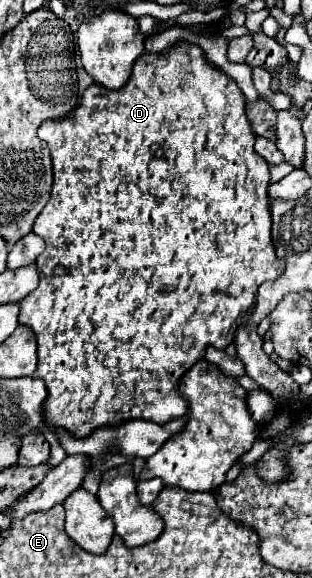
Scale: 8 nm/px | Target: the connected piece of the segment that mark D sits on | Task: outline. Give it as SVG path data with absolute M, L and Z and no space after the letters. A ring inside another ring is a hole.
M178 41L170 47L166 47L164 51L146 51L134 65L134 71L132 71L132 77L128 79L128 83L118 89L118 91L110 91L110 89L104 89L102 85L98 83L92 83L80 103L76 105L76 109L70 111L70 115L66 117L60 117L60 119L54 119L54 121L44 121L38 129L38 137L44 139L48 143L48 149L50 149L50 155L52 155L52 165L54 165L54 183L52 183L52 191L50 191L50 201L46 203L46 207L42 209L42 213L38 215L36 223L34 223L34 233L40 235L44 241L46 241L46 249L44 253L36 259L36 267L38 267L38 273L40 273L40 285L28 293L22 301L20 301L20 317L18 321L22 325L28 325L34 333L36 333L36 339L38 339L38 369L34 371L34 377L42 379L48 387L48 401L44 403L44 413L46 413L46 419L54 425L54 427L64 427L68 429L70 433L74 433L76 437L86 437L88 433L92 433L96 427L102 427L102 425L116 425L116 423L122 423L126 419L148 419L148 421L154 421L154 423L168 423L172 419L178 419L178 417L184 417L184 413L188 411L188 405L186 401L178 395L178 381L180 377L184 375L184 371L188 371L198 359L204 357L204 351L208 345L216 347L216 349L224 349L228 347L232 341L234 341L234 335L232 331L240 325L238 319L242 319L252 307L254 307L254 301L256 301L256 291L262 283L266 281L276 281L282 271L284 271L284 261L276 259L274 255L274 245L272 245L272 239L270 239L270 197L268 197L268 185L270 185L270 167L268 163L254 151L254 131L252 131L252 125L248 123L248 117L246 117L246 97L244 93L240 91L240 87L236 85L234 79L230 79L220 67L208 63L204 51L200 49L200 45L196 43L190 43L190 41Z

